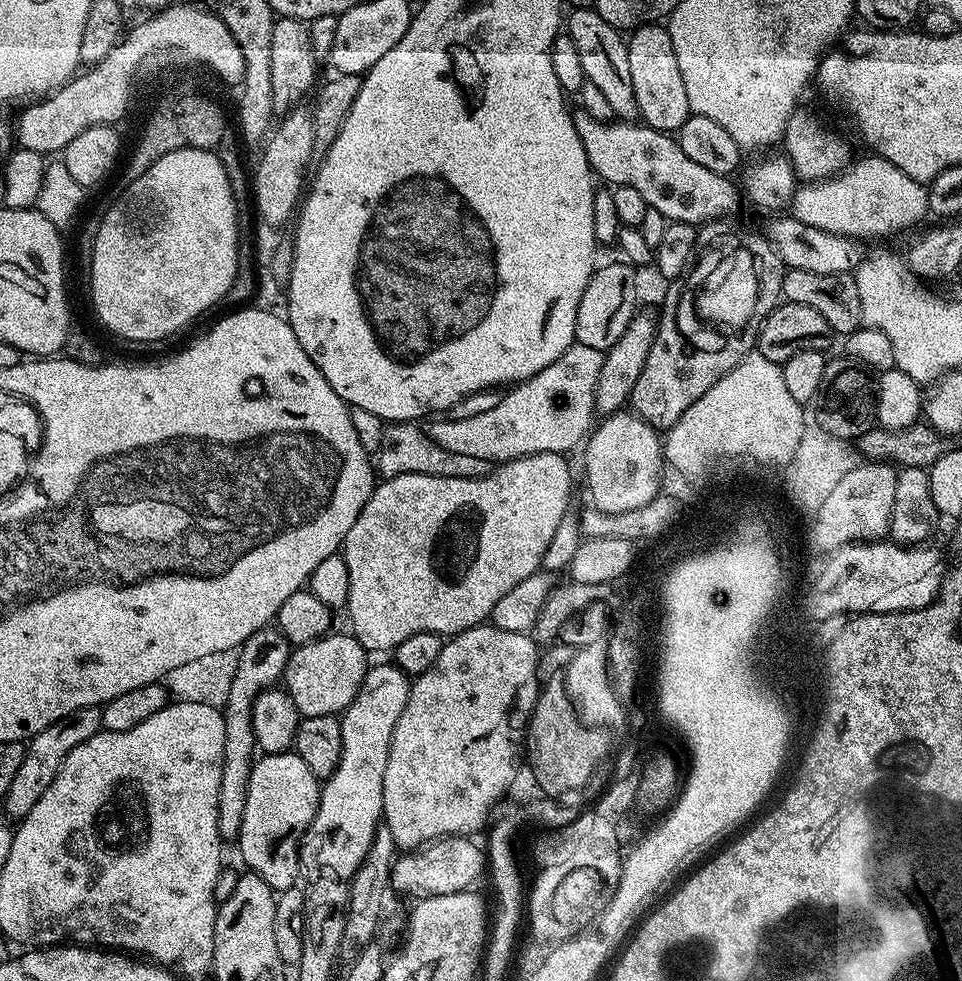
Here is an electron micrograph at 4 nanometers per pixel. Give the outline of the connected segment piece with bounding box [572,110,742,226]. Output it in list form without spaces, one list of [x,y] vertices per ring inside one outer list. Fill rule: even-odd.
[[[576,110],[572,112],[572,121],[578,130],[578,138],[582,138],[582,146],[586,150],[588,165],[593,173],[600,176],[606,183],[621,188],[631,186],[633,190],[638,190],[642,198],[646,198],[648,207],[658,210],[669,222],[686,222],[703,226],[714,220],[722,220],[731,217],[731,212],[739,204],[742,204],[742,196],[731,183],[729,177],[722,174],[714,174],[714,170],[705,170],[703,166],[698,166],[683,152],[679,139],[673,138],[667,132],[659,132],[640,122],[609,122],[594,118],[589,112]]]

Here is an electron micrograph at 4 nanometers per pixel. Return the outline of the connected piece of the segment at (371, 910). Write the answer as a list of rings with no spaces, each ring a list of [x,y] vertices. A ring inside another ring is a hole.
[[[383,826],[376,829],[374,842],[370,842],[370,850],[366,850],[366,858],[362,858],[362,866],[352,879],[350,886],[350,902],[346,914],[346,930],[342,930],[339,959],[351,962],[368,944],[377,939],[376,931],[380,928],[380,915],[384,912],[384,899],[390,895],[392,866],[398,857],[398,849],[394,842],[394,834]]]

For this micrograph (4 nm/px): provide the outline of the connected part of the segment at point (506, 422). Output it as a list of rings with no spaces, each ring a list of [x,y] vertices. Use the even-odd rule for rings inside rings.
[[[573,342],[558,362],[550,362],[546,370],[509,387],[501,395],[498,406],[475,418],[433,419],[433,424],[427,425],[427,434],[438,442],[438,446],[454,454],[467,454],[493,462],[517,460],[543,452],[568,454],[580,439],[579,444],[593,431],[592,416],[597,415],[595,390],[604,357],[603,351]]]

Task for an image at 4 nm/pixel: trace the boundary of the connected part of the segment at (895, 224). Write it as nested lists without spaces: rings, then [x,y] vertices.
[[[868,154],[865,160],[848,164],[846,170],[835,176],[801,183],[792,196],[790,215],[806,226],[869,242],[879,236],[892,236],[903,228],[912,228],[923,216],[927,217],[928,189],[910,178],[910,174],[902,174],[894,162]]]

